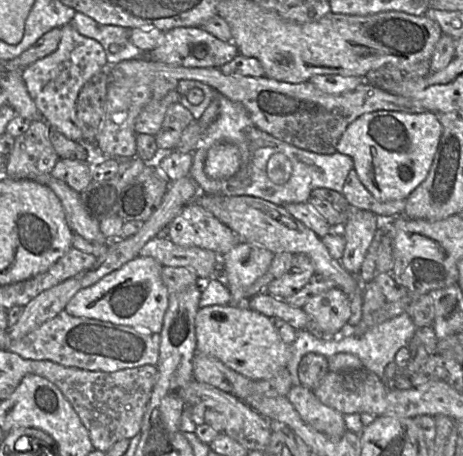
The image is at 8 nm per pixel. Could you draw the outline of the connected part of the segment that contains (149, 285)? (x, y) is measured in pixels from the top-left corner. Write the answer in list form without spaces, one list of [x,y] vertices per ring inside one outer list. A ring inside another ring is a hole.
[[[137,256],[95,284],[78,291],[64,310],[74,317],[96,319],[135,329],[146,329],[152,333],[160,333],[170,297],[162,280],[162,267],[152,257]]]

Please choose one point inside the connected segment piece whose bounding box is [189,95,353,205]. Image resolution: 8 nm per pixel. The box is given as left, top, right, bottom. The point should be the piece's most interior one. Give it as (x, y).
(270, 169)

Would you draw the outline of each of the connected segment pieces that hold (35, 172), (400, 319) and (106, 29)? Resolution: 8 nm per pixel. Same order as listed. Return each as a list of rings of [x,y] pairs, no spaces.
[[[43,119],[33,121],[30,127],[15,139],[2,176],[13,180],[34,180],[36,177],[50,174],[60,160],[50,142],[50,130],[51,127]]]
[[[402,313],[394,318],[377,324],[373,328],[360,334],[343,333],[338,337],[322,338],[312,334],[308,330],[297,330],[295,340],[291,343],[291,358],[286,366],[290,372],[293,385],[302,386],[298,380],[298,366],[302,357],[310,352],[319,353],[327,358],[338,353],[350,353],[356,355],[362,365],[368,371],[373,372],[380,379],[384,378],[385,367],[395,359],[396,353],[402,347],[406,347],[409,340],[415,335],[417,327],[410,315]]]
[[[76,12],[71,24],[83,36],[96,40],[105,50],[108,65],[141,57],[144,52],[130,41],[131,29],[101,25],[92,18]]]

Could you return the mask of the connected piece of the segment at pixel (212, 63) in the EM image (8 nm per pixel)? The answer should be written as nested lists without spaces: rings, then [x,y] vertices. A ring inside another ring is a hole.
[[[178,27],[164,32],[161,43],[149,51],[146,58],[187,68],[219,68],[237,55],[238,49],[233,42],[223,42],[202,27]]]

